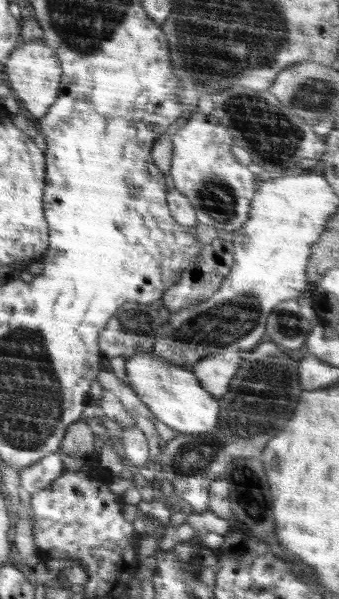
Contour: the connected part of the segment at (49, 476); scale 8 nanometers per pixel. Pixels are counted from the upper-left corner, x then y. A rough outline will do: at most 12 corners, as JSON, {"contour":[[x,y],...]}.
{"contour":[[59,453],[19,470],[20,486],[31,495],[58,480]]}

